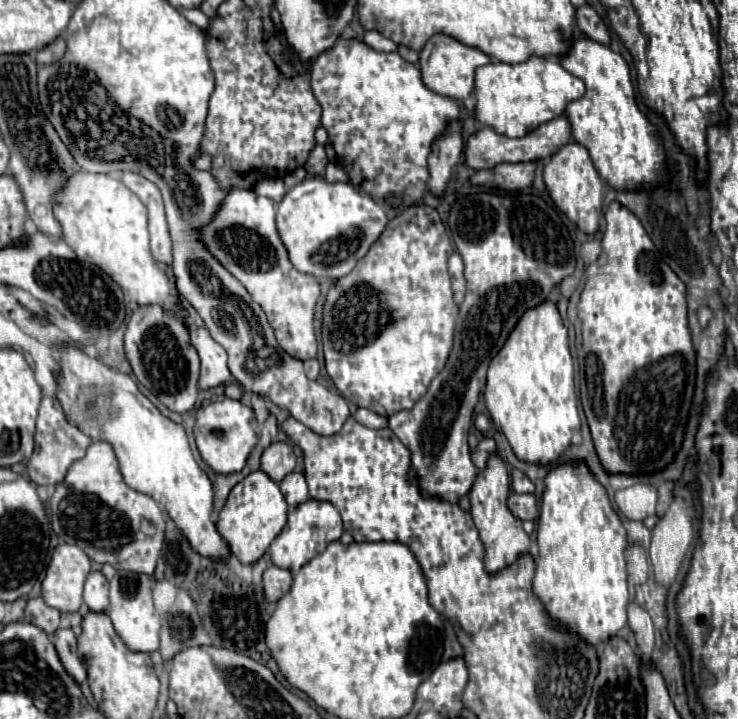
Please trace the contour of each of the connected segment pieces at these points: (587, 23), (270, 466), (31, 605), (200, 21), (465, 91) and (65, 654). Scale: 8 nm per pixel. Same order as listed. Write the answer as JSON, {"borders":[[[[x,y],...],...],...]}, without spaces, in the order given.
{"borders":[[[[582,6],[578,8],[576,14],[576,22],[578,22],[578,30],[588,36],[594,42],[600,42],[604,46],[610,46],[610,34],[606,30],[606,24],[602,22],[602,18],[596,14],[594,8],[590,6]]],[[[274,442],[262,454],[260,470],[266,472],[276,484],[280,484],[296,466],[296,456],[290,444]]],[[[32,598],[26,604],[26,622],[46,630],[46,634],[54,634],[60,626],[60,612],[56,608],[46,606],[42,598]]],[[[180,10],[190,22],[194,22],[198,28],[202,28],[202,30],[208,30],[208,26],[210,26],[210,18],[202,12],[202,10]]],[[[446,34],[432,36],[420,54],[420,70],[422,70],[422,80],[426,82],[426,86],[430,86],[430,90],[434,90],[436,94],[458,100],[459,104],[462,104],[474,92],[476,68],[480,68],[488,62],[490,62],[490,58],[482,50],[470,48]]],[[[60,628],[54,634],[54,646],[58,650],[58,656],[62,658],[62,664],[66,666],[68,674],[74,676],[76,682],[86,680],[86,668],[82,664],[82,658],[76,652],[76,636],[70,628]]]]}

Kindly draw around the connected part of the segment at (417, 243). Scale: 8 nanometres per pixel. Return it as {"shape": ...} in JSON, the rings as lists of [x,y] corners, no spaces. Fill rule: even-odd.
{"shape":[[[426,204],[412,206],[390,220],[366,258],[328,290],[322,320],[326,372],[348,402],[380,416],[408,410],[426,394],[432,378],[444,368],[452,352],[454,326],[460,312],[448,274],[450,254],[452,242],[436,208]]]}

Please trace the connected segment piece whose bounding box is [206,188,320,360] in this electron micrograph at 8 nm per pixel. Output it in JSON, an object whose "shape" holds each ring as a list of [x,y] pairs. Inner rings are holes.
{"shape":[[[236,188],[226,196],[218,218],[206,226],[206,246],[210,246],[218,262],[244,284],[252,300],[262,306],[280,348],[298,360],[316,358],[314,312],[320,298],[320,284],[316,276],[298,272],[292,266],[288,250],[278,236],[274,214],[276,204],[270,198],[258,196],[254,190]]]}

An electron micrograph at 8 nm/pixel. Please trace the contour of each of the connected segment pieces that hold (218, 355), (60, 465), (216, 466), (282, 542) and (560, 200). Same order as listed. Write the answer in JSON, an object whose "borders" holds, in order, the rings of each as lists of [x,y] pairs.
{"borders":[[[[198,328],[192,332],[192,346],[198,350],[200,356],[200,390],[224,386],[232,380],[226,364],[226,350],[210,336],[206,328]]],[[[42,398],[38,420],[36,420],[36,448],[28,460],[30,480],[38,486],[50,486],[50,484],[62,482],[70,464],[84,458],[90,442],[92,440],[86,434],[82,434],[76,426],[66,422],[66,416],[56,398]]],[[[218,400],[210,402],[196,412],[196,424],[194,424],[194,438],[200,450],[202,460],[216,472],[216,474],[234,474],[240,472],[246,466],[246,460],[254,446],[258,444],[256,436],[256,414],[250,406],[244,406],[238,400]]],[[[308,500],[304,504],[298,504],[290,514],[288,522],[282,528],[282,532],[276,536],[276,540],[270,544],[268,554],[278,568],[286,568],[290,572],[298,572],[304,564],[308,564],[316,554],[320,554],[330,542],[340,540],[344,528],[338,510],[330,502],[320,500]]],[[[570,142],[562,146],[544,166],[544,184],[550,192],[550,198],[554,204],[586,234],[594,234],[600,224],[602,216],[602,190],[604,190],[604,180],[598,176],[592,158],[588,150],[578,144]]]]}

